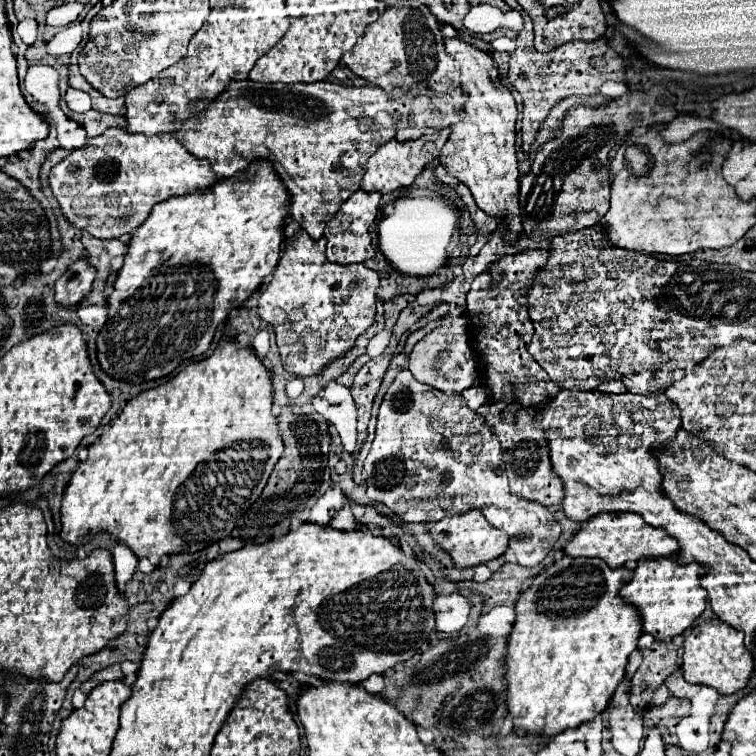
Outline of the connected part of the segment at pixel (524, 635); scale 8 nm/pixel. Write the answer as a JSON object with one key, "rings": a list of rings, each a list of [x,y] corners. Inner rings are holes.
{"rings":[[[574,559],[572,575],[572,563],[570,569],[564,571],[560,571],[560,565],[562,563],[554,563],[554,567],[542,571],[534,579],[534,585],[518,597],[516,623],[508,637],[508,713],[514,717],[514,729],[542,737],[554,737],[564,729],[578,727],[604,711],[624,679],[628,657],[638,647],[644,631],[638,609],[620,597],[624,581],[634,577],[632,569],[612,569],[600,559]]]}

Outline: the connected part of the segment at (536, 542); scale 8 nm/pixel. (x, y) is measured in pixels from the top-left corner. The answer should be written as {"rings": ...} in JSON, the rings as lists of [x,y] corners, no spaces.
{"rings":[[[402,369],[398,373],[384,395],[378,413],[376,439],[368,457],[364,459],[364,477],[368,485],[368,497],[384,503],[402,521],[436,523],[448,515],[466,513],[472,509],[484,511],[486,519],[494,527],[508,533],[510,549],[514,551],[518,565],[524,567],[534,567],[542,563],[562,533],[562,527],[550,509],[538,505],[536,501],[510,493],[500,441],[484,423],[482,415],[472,411],[462,395],[442,393],[440,399],[428,385],[418,383],[408,369]]]}

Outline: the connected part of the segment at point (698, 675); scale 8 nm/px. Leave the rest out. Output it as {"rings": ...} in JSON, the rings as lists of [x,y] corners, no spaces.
{"rings":[[[718,619],[702,623],[686,635],[682,661],[684,661],[682,673],[688,683],[714,687],[720,695],[732,695],[744,689],[754,671],[754,659],[744,647],[744,633],[730,629],[730,625]]]}

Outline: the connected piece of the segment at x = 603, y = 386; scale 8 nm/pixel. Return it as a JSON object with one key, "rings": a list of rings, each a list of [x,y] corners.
{"rings":[[[604,381],[596,387],[596,391],[600,393],[608,393],[608,395],[622,395],[622,393],[628,393],[626,385],[622,381]]]}

